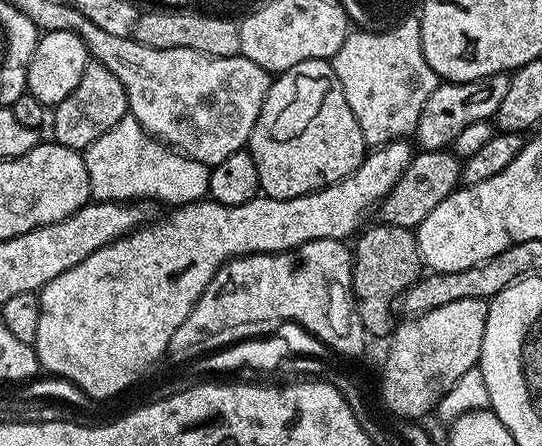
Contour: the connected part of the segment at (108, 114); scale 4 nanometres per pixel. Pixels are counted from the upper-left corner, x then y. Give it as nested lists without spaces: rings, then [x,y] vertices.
[[[90,59],[87,67],[83,67],[83,76],[75,91],[71,91],[63,103],[52,106],[52,140],[68,149],[84,151],[88,145],[95,143],[95,139],[99,139],[99,135],[107,135],[107,131],[111,131],[111,127],[115,127],[115,123],[119,123],[119,119],[128,113],[129,96],[123,83],[119,83],[119,79],[115,79],[115,75],[103,63]]]

